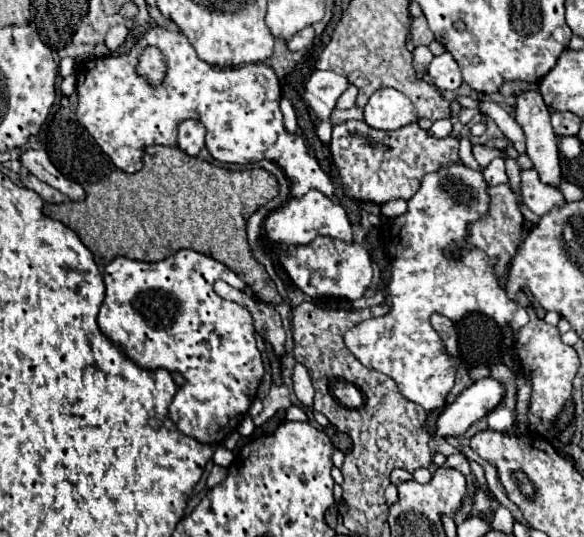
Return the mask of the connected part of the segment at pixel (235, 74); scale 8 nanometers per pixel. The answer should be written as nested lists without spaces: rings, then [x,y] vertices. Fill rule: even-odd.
[[[157,26],[141,36],[127,54],[89,62],[77,74],[77,96],[77,120],[123,172],[133,174],[141,170],[143,148],[149,144],[176,146],[177,126],[183,120],[195,118],[207,128],[205,148],[215,160],[251,164],[267,158],[281,166],[293,196],[303,196],[313,188],[327,196],[333,194],[331,178],[321,170],[317,158],[309,154],[305,140],[291,138],[291,134],[285,132],[283,114],[279,110],[279,78],[265,62],[221,70],[199,60],[185,34]],[[143,46],[159,46],[167,56],[167,78],[163,86],[151,88],[135,74],[135,62]]]

